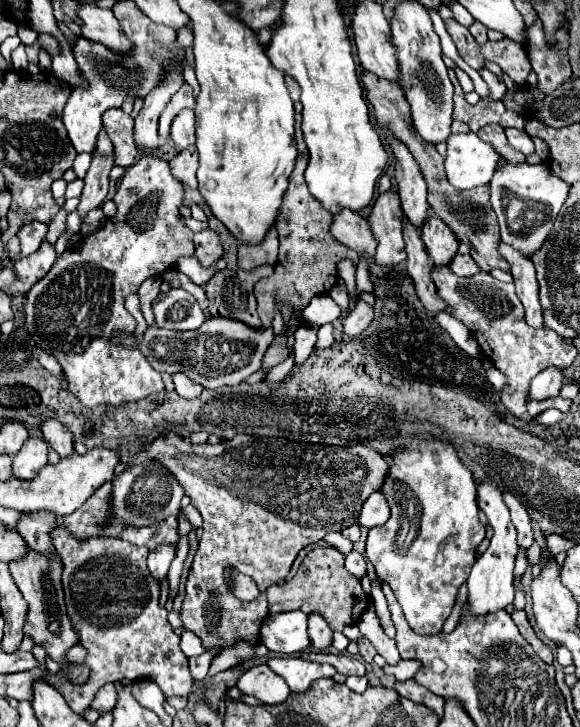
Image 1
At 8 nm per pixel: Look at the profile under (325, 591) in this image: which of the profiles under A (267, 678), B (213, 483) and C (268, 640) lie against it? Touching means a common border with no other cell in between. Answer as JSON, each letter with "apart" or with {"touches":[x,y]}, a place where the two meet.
{"A":"apart","B":{"touches":[266,596]},"C":{"touches":[289,611]}}

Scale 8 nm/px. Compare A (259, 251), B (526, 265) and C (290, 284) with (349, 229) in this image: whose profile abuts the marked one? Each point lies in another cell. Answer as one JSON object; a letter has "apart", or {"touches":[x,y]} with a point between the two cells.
{"A":"apart","B":"apart","C":{"touches":[337,239]}}

